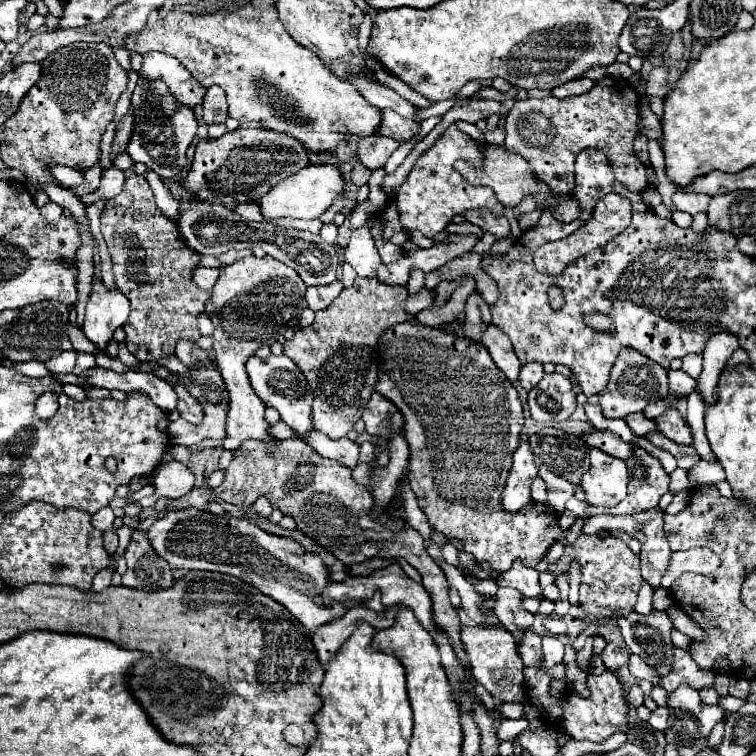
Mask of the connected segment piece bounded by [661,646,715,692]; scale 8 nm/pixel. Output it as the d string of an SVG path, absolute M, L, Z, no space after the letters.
M673 648L673 670L661 678L661 684L665 684L667 692L675 692L679 686L689 686L693 690L713 686L715 672L703 670L697 666L697 662L681 648Z

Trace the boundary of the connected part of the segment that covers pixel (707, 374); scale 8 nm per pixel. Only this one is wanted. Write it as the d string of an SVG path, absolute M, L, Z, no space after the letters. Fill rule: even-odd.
M723 332L713 334L713 338L709 338L709 342L705 344L705 350L703 350L703 372L699 376L699 390L703 394L705 404L713 404L717 400L715 386L717 386L719 374L725 368L729 356L737 348L739 348L737 338L733 338L733 334L723 334Z

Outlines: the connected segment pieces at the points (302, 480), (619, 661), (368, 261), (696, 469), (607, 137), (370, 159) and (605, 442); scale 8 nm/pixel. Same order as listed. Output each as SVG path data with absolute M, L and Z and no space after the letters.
M247 440L239 446L233 462L227 468L225 480L219 488L215 488L215 494L231 502L235 506L249 506L259 496L267 496L273 506L283 510L283 514L289 514L295 518L297 528L305 532L307 536L315 538L319 544L329 548L341 562L347 566L359 564L367 558L405 558L413 568L417 568L423 576L423 586L431 594L433 600L433 614L437 620L437 626L445 630L453 638L453 646L457 650L457 656L461 662L469 666L469 660L465 658L465 652L461 648L459 640L459 616L457 610L449 602L449 584L445 580L443 570L437 566L437 562L427 554L423 536L409 526L403 520L403 528L399 532L395 530L363 530L359 526L359 516L373 514L373 496L371 492L357 484L351 476L351 470L339 462L333 462L329 458L321 458L309 444L303 440L283 440L279 442L275 452L269 452L263 442Z
M607 642L605 650L601 652L601 660L605 662L607 670L617 670L623 676L623 688L629 688L635 682L635 678L627 670L629 652L625 648L619 648L615 642Z
M369 224L355 230L355 248L345 250L345 260L355 268L357 276L367 276L367 278L377 276L377 266L381 266L381 256L375 248Z
M699 462L697 466L693 466L689 472L689 480L691 486L701 486L701 484L719 484L725 480L725 470L719 464L709 464L709 462Z
M605 76L589 92L571 98L543 98L543 100L517 100L505 118L505 148L513 154L521 154L539 182L551 186L553 194L571 194L575 186L573 162L575 156L589 148L599 146L609 158L609 166L615 172L615 180L631 192L647 188L645 166L633 152L633 140L639 134L639 94L629 80Z
M371 134L369 138L359 138L359 152L357 158L369 168L381 168L387 158L399 148L401 140L395 138L383 138L381 134Z
M593 430L589 434L581 436L591 448L599 448L615 458L629 458L631 456L631 444L623 442L617 434L609 432L609 430Z

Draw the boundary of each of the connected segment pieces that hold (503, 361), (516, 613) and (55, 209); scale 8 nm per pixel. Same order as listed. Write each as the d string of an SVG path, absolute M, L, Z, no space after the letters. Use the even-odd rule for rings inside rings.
M489 324L487 330L483 332L481 342L489 350L493 362L497 364L497 368L503 370L503 374L511 382L517 382L519 380L521 362L517 362L517 354L513 354L513 346L511 346L509 338L505 338L505 334L501 334L501 330L497 330L497 326Z
M499 588L497 602L494 606L494 613L513 636L515 642L519 642L521 634L525 630L531 630L533 624L533 614L523 608L523 594L513 588Z
M49 202L47 206L43 206L43 208L41 208L41 216L45 216L45 220L47 220L47 222L57 222L57 220L63 216L63 210L61 210L57 204Z

